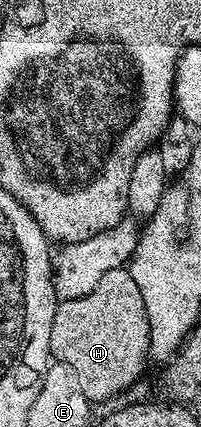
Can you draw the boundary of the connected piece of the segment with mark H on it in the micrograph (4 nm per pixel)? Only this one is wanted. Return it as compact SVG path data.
M127 268L115 269L114 271L106 271L106 275L102 275L102 279L98 279L98 283L94 283L94 291L90 291L90 295L82 295L78 299L70 299L69 301L60 301L54 311L54 323L50 323L50 354L56 361L69 364L74 367L75 373L79 376L79 384L88 400L92 403L97 401L108 401L111 397L116 397L119 393L124 393L140 376L144 373L144 368L150 365L150 323L146 319L146 303L142 303L142 291L138 291L138 283L134 283L134 279L128 274Z

